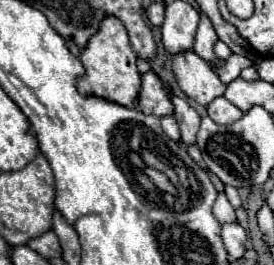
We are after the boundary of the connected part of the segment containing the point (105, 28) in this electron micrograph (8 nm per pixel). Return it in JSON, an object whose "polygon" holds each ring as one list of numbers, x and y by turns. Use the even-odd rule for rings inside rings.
{"polygon":[[107,16,101,22,97,36,93,36,93,40,87,44,87,48,81,54,85,76,77,82,77,90,81,92,81,96,97,96,125,108,135,108,139,88,141,88,141,74,137,72,135,60,137,56,129,44,125,26,121,24,121,20]]}

